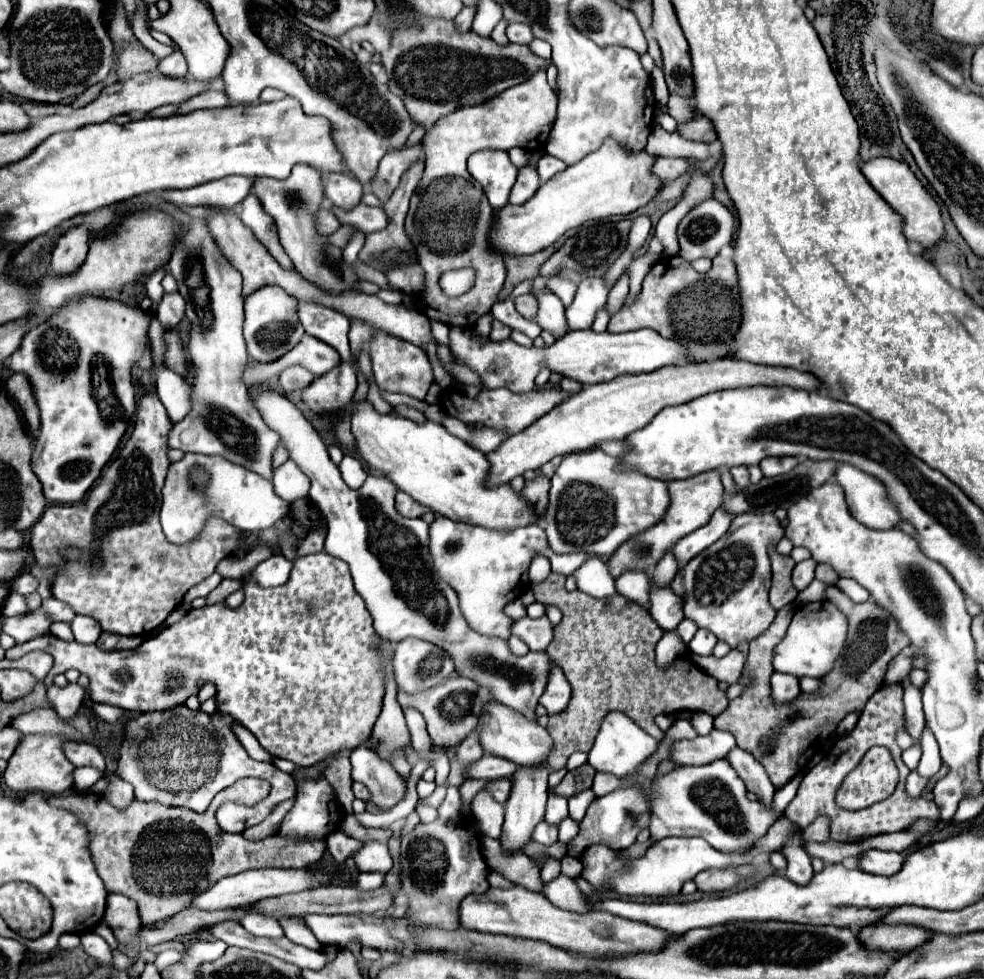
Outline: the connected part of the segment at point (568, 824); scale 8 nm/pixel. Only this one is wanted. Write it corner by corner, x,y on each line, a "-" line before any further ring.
566,818
566,820
558,826
558,830
560,830
560,842
568,844
568,842
578,834
578,824
572,822
572,818

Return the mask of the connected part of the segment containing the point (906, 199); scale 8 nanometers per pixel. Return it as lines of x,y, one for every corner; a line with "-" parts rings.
874,158
860,164
862,174
872,184
872,188
904,218
904,236
922,244
926,250
934,248
944,236
944,220
940,214
940,206
928,194
928,190
920,184
920,180
912,174
908,164
898,162
894,158

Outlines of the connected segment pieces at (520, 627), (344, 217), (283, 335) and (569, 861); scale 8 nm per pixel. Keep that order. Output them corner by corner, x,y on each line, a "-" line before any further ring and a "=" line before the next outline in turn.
548,616
542,618
520,618
510,626
512,636
518,636
520,640
524,640
530,650
546,650
548,642
552,640
552,624
548,620
=
358,204
352,210
342,210
342,208
336,208
336,206
332,210
334,210
334,214
338,216
338,220
342,224
354,224
364,234
378,232
378,230
384,230
388,226
388,216
386,216
384,208
380,208
380,206
370,208
370,206
=
262,286
256,292
252,292
250,296
246,296
244,338
246,338
248,354
252,360
256,360
256,362
276,360
300,342
304,332
302,332
302,326
298,320
298,304
300,304
300,300
290,296
280,286
=
566,855
564,858
561,859
561,873
564,875
570,876
571,878
579,877
583,870
583,865
580,860
568,857

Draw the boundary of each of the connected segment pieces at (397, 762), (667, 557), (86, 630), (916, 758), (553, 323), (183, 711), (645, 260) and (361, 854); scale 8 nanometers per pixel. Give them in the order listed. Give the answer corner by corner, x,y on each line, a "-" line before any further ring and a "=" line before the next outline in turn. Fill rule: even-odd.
394,752
394,754
392,754
392,766
394,766
394,770
396,770
400,776
408,778
408,774
410,774
410,764
406,762
404,752
=
668,550
664,554
664,558
656,564
652,576
656,578
656,582
660,582
660,586
668,586
672,582
672,578
676,576
678,572
678,562
676,562
676,556
672,550
=
76,616
72,620
72,632
76,642
80,644
94,644
100,638
100,626
96,620
88,618
88,616
=
914,746
914,748
904,750
902,760
904,760
904,764
906,764
910,770
916,770
916,768
918,768
918,762
920,762
920,756
922,756
920,746
=
552,292
540,294
540,296
536,296
536,300
538,300
536,322
544,330
550,330
556,338
566,334
568,326
566,326
566,318
564,318
564,304
562,304
562,300
556,294
552,294
=
178,706
166,712
146,712
130,720
126,724
126,740
120,750
120,778
134,786
136,798
140,800
156,800
168,806
186,806
194,812
204,812
212,798
220,790
232,786
236,780
248,776
262,778
272,786
264,800
254,806
240,802
226,803
215,814
220,828
228,832
242,833
246,828
260,824
280,802
286,802
296,794
296,784
290,774
280,772
270,762
252,760
232,734
230,722
232,718
228,718
228,714
210,716
202,710
188,710
186,706
-
184,786
190,786
190,792
184,792
=
650,252
644,254
644,256
640,256
640,258
636,258
636,260
632,260
632,264
628,268
630,270
630,292
628,292
626,300
624,300
624,306
630,306
634,302
634,298
640,292
640,284
644,280
644,276
652,268
652,264
655,264
658,260
660,260
660,256
650,254
=
366,842
354,854
354,862
360,872
390,872
392,868
392,856
388,852
388,846
378,842

